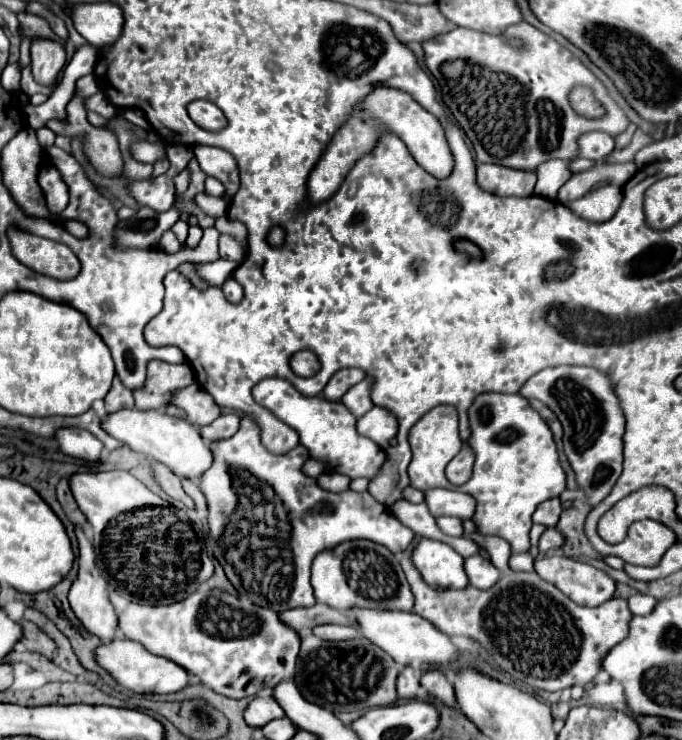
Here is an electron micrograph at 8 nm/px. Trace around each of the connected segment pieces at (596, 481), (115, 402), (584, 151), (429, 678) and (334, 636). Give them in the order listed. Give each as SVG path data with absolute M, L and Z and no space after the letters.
M559 365L547 367L525 381L519 391L525 399L543 401L563 425L563 447L565 455L577 473L579 487L587 493L589 505L597 505L621 475L623 463L623 433L625 433L625 417L619 405L617 395L613 393L611 379L593 369L579 365Z
M115 377L113 387L105 397L105 409L107 409L107 413L113 413L113 411L119 411L119 409L125 409L125 407L135 407L133 393L121 383L119 377Z
M599 131L585 133L583 137L579 137L579 149L581 149L581 157L591 161L601 161L609 157L611 151L615 149L615 139Z
M429 669L425 673L421 673L421 685L429 691L429 695L433 695L435 699L455 707L455 693L453 693L453 685L447 679L447 675L439 669Z
M319 625L313 629L313 633L321 639L329 639L329 641L347 641L347 639L355 639L359 635L355 627L347 627L347 625Z

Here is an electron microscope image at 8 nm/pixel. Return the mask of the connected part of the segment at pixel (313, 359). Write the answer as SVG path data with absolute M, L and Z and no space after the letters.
M299 351L291 357L291 369L299 377L311 377L321 369L321 363L313 351Z

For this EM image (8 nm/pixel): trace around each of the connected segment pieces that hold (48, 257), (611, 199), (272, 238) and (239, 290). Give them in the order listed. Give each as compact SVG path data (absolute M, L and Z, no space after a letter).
M9 229L9 241L13 255L37 273L55 279L73 279L81 269L75 253L57 241L33 237L19 229Z
M603 185L595 191L589 191L587 195L583 195L577 201L565 203L565 207L569 207L575 215L579 215L581 219L587 221L607 221L615 215L615 211L619 209L623 199L623 191L617 185Z
M271 227L269 233L267 233L267 243L271 247L281 247L283 245L283 239L285 239L285 231L283 227Z
M229 277L229 279L223 283L221 289L223 289L225 297L227 297L231 303L239 303L241 297L243 297L243 287L241 287L233 277Z

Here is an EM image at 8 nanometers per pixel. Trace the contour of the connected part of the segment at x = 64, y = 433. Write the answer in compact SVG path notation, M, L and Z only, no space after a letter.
M63 427L61 431L57 429L55 439L59 443L59 449L69 457L77 457L83 461L101 459L103 443L97 437L93 437L89 431L83 431L77 427Z

